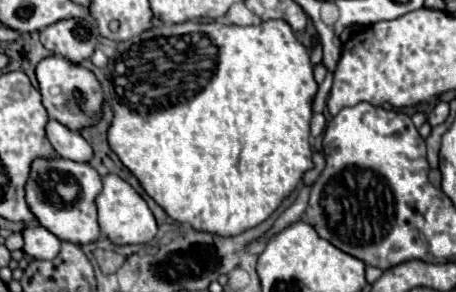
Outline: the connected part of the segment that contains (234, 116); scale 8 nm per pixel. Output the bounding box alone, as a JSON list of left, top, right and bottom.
[107,20,317,236]

